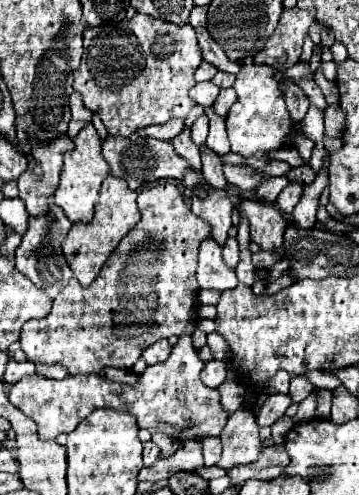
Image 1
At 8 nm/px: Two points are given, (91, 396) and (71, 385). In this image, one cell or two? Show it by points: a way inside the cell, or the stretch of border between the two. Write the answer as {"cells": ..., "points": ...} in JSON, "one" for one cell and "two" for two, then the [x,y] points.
{"cells":"one","points":[[82,387]]}

